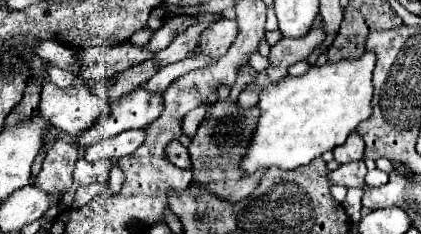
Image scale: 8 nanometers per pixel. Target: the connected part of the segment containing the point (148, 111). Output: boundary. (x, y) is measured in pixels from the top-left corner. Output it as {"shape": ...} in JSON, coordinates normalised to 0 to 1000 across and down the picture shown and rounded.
{"shape":[[[323,376],[318,393],[290,410],[280,436],[261,436],[261,487],[238,504],[219,547],[195,564],[176,598],[190,632],[209,632],[295,556],[347,547],[385,487],[385,462],[390,462],[385,402],[356,402],[342,376]]]}

